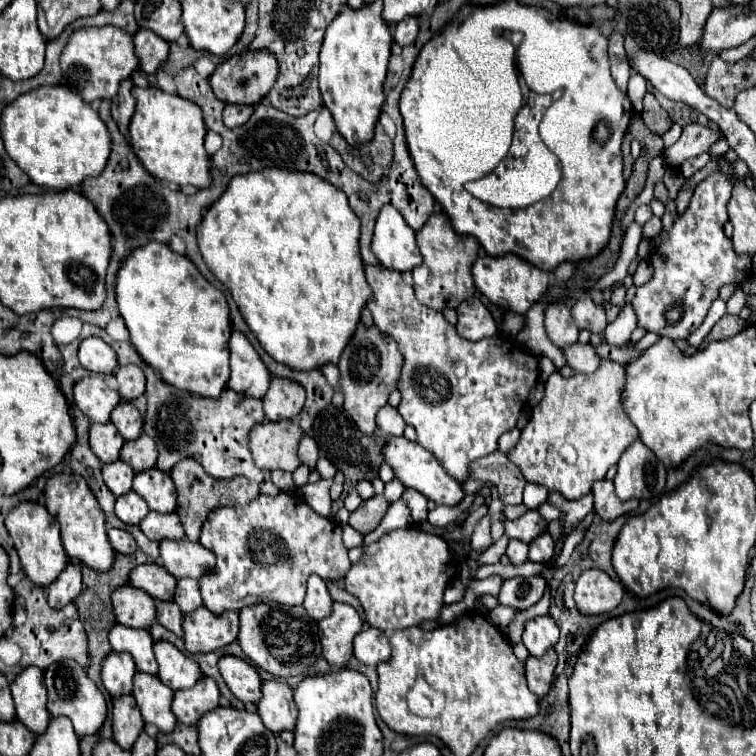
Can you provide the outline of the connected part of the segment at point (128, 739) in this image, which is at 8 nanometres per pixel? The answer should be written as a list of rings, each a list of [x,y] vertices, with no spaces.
[[[134,696],[114,698],[112,730],[114,730],[114,740],[120,744],[122,750],[130,750],[134,746],[136,738],[144,730],[144,718],[140,714]]]

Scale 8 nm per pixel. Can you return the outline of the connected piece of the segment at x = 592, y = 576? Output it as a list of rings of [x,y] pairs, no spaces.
[[[584,570],[576,580],[574,602],[576,608],[586,616],[606,614],[614,610],[624,594],[624,586],[612,580],[602,570]]]

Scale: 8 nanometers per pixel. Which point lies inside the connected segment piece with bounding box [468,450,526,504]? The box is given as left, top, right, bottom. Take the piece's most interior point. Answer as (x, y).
(510, 483)

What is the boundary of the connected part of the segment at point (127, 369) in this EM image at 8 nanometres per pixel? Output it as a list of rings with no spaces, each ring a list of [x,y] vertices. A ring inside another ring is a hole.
[[[134,364],[120,366],[118,372],[116,372],[116,382],[118,382],[120,396],[124,400],[128,400],[128,402],[132,402],[138,396],[142,396],[144,394],[144,388],[146,388],[144,372],[138,366],[134,366]]]

